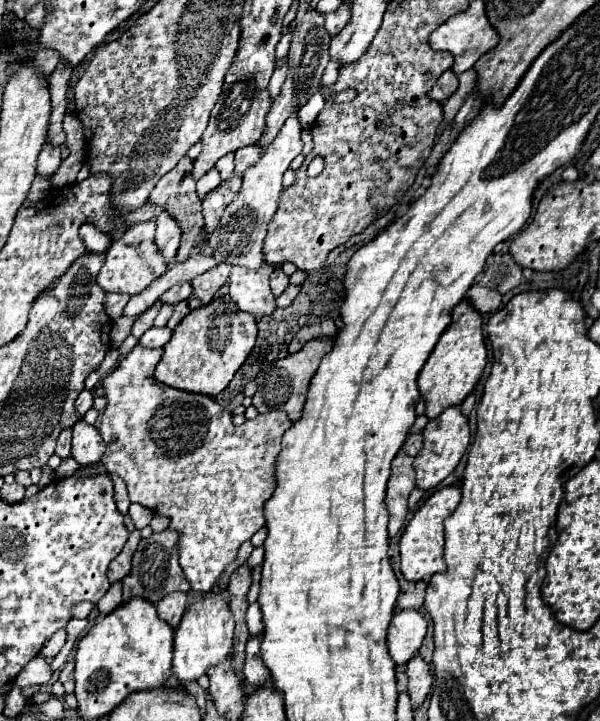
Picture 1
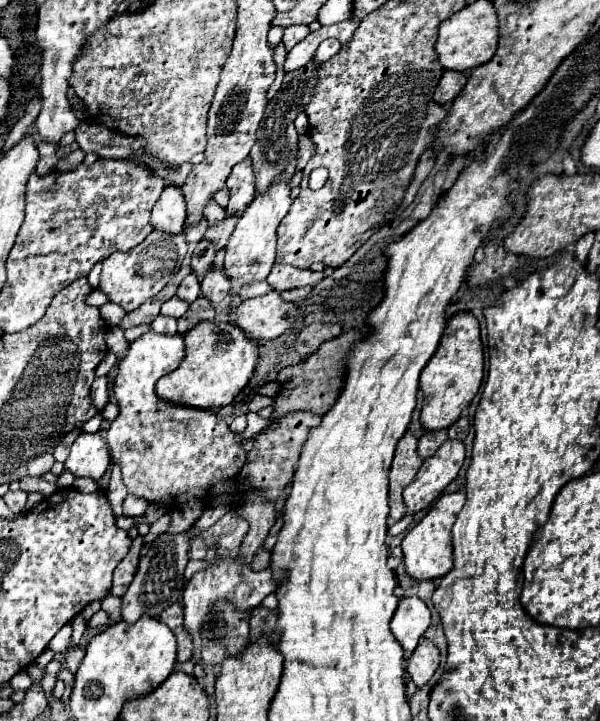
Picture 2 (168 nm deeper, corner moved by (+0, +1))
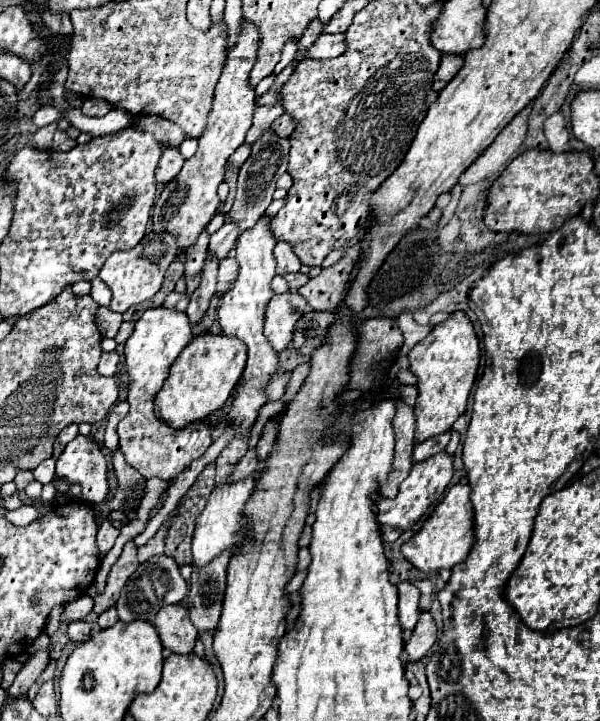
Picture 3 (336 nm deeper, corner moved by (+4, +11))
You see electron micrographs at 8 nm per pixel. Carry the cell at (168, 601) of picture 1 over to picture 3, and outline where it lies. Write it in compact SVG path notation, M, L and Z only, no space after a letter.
M181 604L163 606L157 612L153 624L167 650L175 654L191 654L197 640L197 630L191 624L185 606Z

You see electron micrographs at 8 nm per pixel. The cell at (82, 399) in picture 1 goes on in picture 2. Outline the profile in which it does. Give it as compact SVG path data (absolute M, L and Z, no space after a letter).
M99 376L99 378L95 378L93 388L91 388L91 394L93 394L93 402L95 402L95 406L99 406L99 410L103 410L103 408L105 408L105 404L109 402L107 376Z

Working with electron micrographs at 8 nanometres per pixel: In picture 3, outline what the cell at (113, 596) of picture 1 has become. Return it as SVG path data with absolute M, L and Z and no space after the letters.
M83 594L77 600L69 602L61 614L61 622L65 620L85 620L89 614L93 614L93 598Z

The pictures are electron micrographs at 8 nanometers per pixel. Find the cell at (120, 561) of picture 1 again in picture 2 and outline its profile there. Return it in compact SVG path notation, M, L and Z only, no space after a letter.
M137 536L133 540L127 556L119 562L119 566L117 566L115 574L113 574L113 586L111 586L113 596L121 598L127 592L127 588L129 588L129 584L131 584L135 572L137 572L137 566L139 566L139 550L141 550L141 546L143 546L143 538Z

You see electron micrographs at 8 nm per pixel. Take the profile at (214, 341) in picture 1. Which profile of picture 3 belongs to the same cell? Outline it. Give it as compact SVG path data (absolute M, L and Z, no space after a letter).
M199 334L191 344L177 356L163 388L155 396L155 414L171 424L173 428L183 428L191 422L207 418L211 412L219 410L243 376L247 362L247 348L241 340L221 334Z

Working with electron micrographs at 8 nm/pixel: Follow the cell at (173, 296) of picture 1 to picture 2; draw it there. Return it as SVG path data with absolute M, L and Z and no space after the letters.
M195 274L185 276L185 280L181 282L181 286L177 290L177 296L185 302L193 302L199 298L199 294L201 294L201 288L199 288L199 280L195 278Z

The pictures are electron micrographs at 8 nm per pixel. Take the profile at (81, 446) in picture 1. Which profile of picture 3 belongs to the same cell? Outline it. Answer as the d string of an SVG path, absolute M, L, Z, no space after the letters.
M77 434L61 456L57 458L57 476L67 478L71 484L81 484L83 500L101 504L109 494L107 462L103 450L91 436Z

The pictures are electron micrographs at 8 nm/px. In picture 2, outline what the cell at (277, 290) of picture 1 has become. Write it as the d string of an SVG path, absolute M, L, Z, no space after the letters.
M275 264L267 282L277 290L289 290L289 288L299 288L299 286L315 286L323 280L323 272L311 272L311 270L301 270L301 268L291 268L283 264Z

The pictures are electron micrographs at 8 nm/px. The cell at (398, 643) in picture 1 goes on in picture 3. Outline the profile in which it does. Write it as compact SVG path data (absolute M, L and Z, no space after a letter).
M399 582L399 624L405 634L413 632L419 618L419 588L409 582Z

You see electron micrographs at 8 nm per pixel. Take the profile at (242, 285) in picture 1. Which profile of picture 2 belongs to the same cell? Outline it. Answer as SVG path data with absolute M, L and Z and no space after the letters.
M279 292L249 298L237 310L239 328L253 340L275 340L283 336L299 316L299 304L285 302Z

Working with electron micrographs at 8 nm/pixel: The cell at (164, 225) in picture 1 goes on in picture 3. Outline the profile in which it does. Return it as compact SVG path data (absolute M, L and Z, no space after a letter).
M165 146L163 148L163 156L159 160L159 168L155 172L155 180L157 184L167 184L175 178L175 174L179 174L179 170L183 168L185 158L179 154L179 150Z

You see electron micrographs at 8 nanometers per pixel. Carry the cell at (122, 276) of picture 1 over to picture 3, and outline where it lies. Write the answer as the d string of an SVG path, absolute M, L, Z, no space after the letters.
M149 232L143 236L143 240L135 248L113 252L99 272L99 278L113 292L109 308L113 312L125 312L127 308L153 298L157 294L157 290L161 288L163 276L165 276L169 264L175 260L175 256L177 256L175 236L167 236L167 232Z

